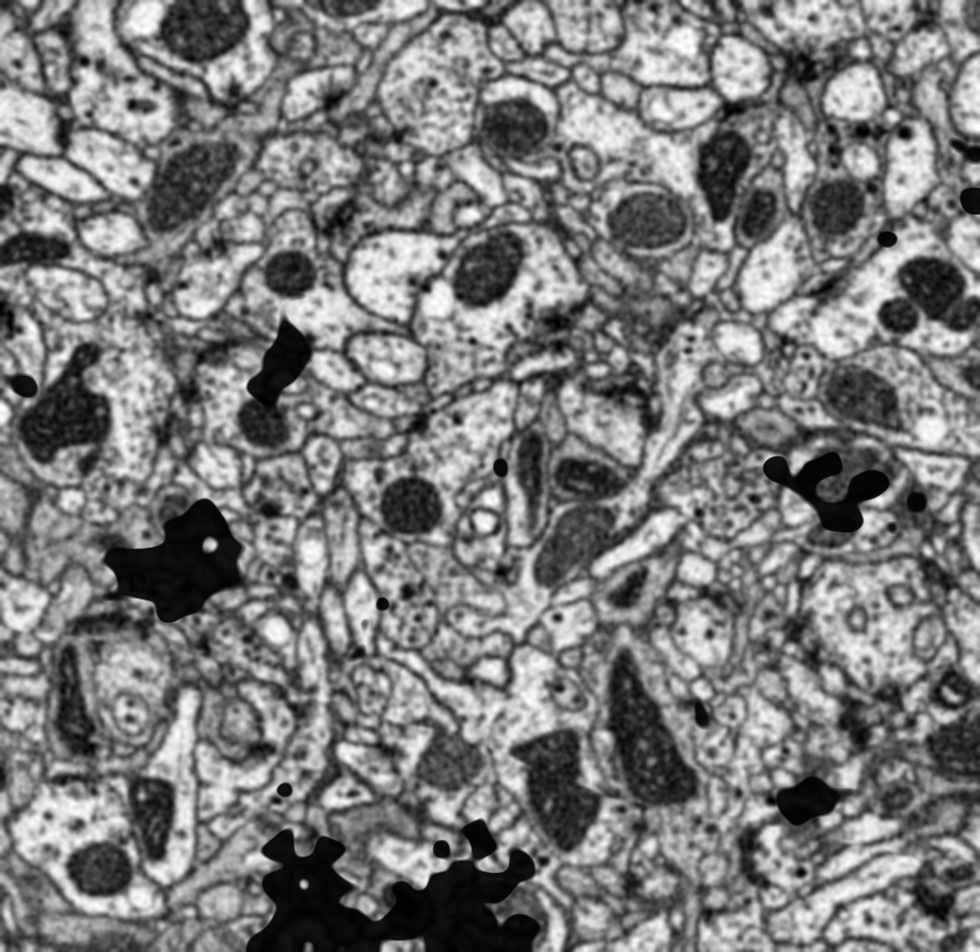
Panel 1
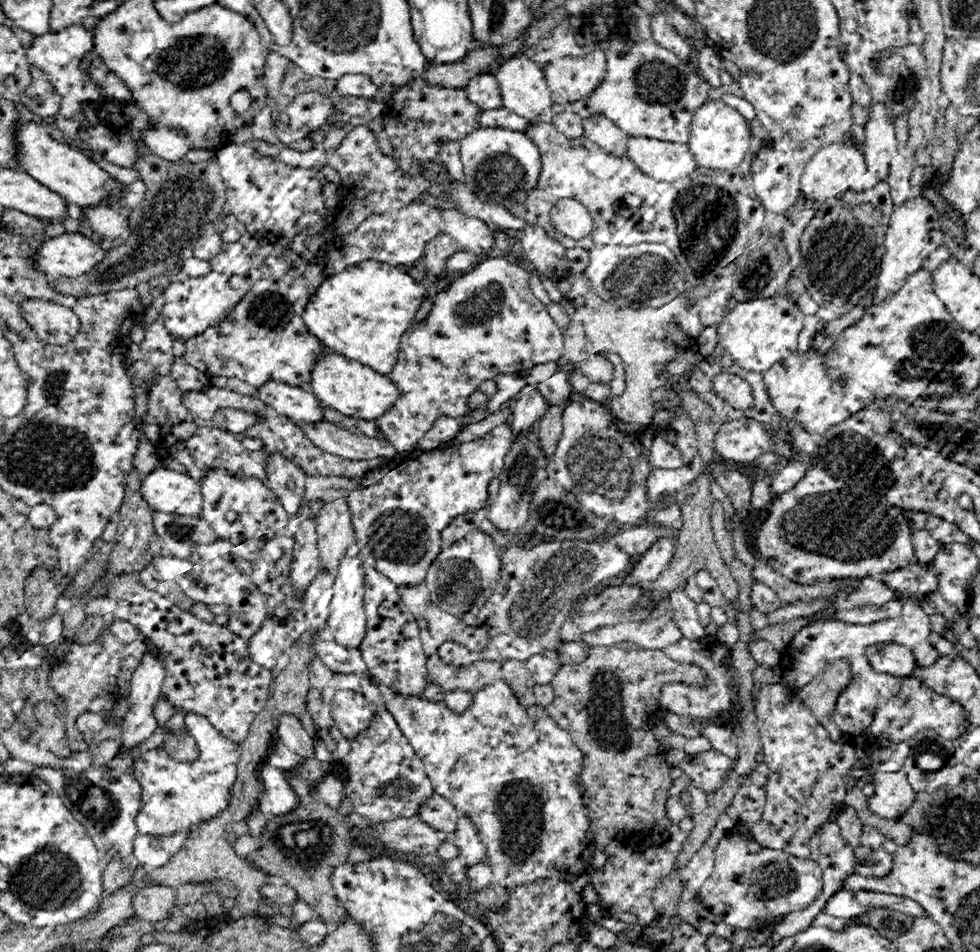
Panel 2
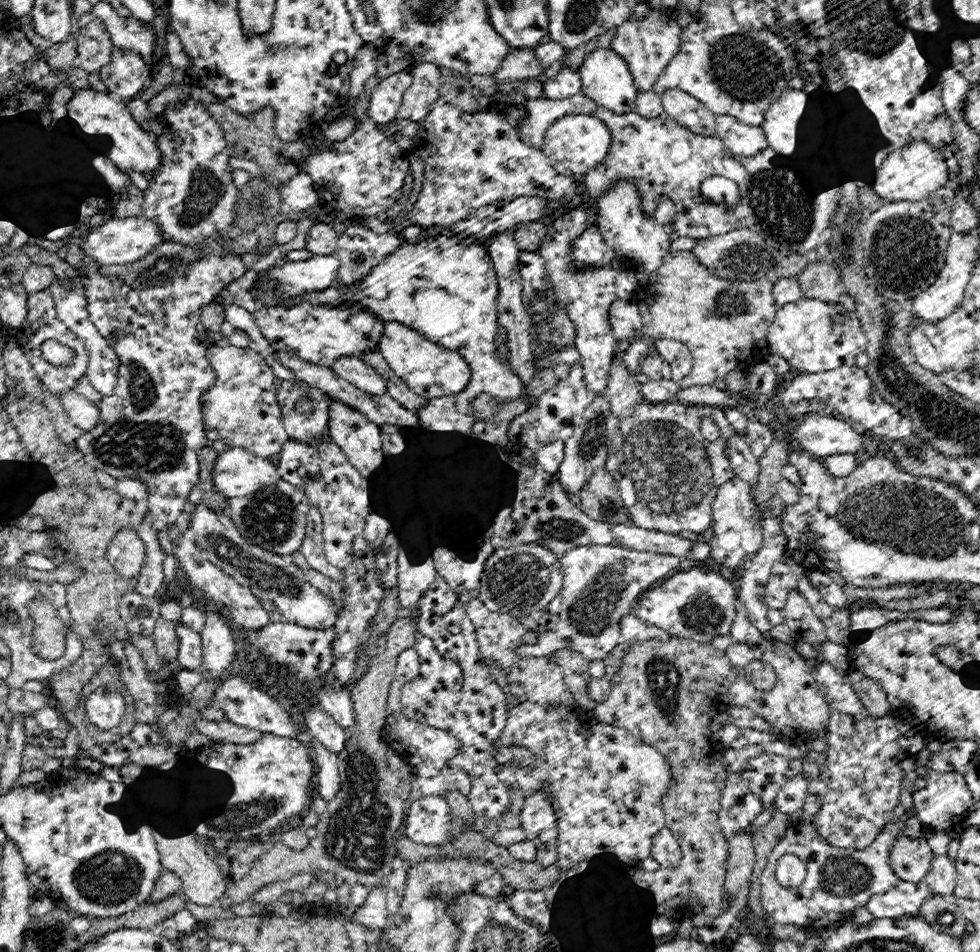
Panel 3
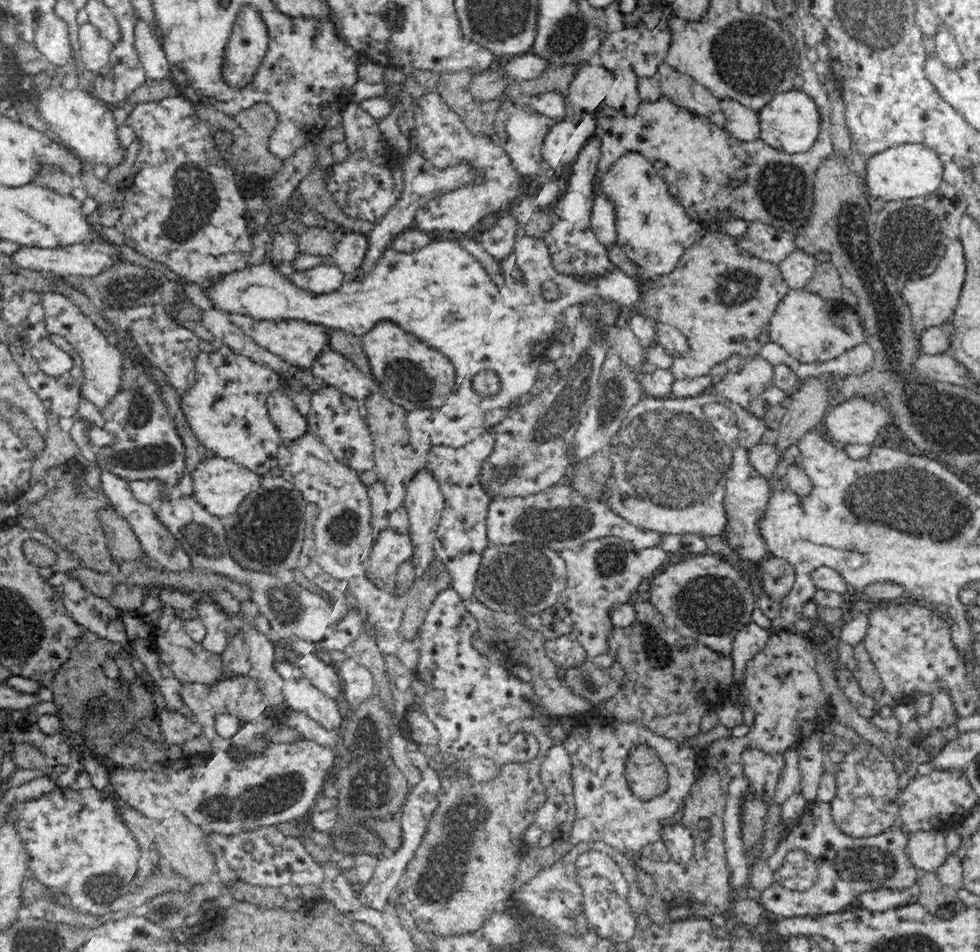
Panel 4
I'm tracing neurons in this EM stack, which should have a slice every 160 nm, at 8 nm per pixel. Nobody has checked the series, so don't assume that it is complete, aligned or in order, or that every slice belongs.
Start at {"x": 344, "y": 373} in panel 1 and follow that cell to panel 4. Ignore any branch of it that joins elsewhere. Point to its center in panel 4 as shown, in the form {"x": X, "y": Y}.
{"x": 339, "y": 371}

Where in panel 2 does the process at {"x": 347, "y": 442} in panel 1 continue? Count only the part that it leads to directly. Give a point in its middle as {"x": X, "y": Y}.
{"x": 329, "y": 489}

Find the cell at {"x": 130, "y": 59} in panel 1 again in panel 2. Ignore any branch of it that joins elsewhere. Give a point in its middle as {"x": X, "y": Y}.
{"x": 85, "y": 114}

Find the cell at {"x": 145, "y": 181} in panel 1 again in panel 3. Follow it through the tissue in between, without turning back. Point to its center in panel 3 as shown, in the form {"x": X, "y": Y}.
{"x": 104, "y": 123}

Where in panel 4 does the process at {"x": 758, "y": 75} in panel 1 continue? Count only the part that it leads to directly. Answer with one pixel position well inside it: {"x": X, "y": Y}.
{"x": 791, "y": 123}

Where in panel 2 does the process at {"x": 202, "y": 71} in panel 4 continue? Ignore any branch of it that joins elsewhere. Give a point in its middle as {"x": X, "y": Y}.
{"x": 183, "y": 74}

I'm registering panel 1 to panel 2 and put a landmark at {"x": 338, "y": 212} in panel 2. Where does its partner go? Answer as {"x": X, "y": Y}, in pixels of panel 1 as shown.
{"x": 352, "y": 171}

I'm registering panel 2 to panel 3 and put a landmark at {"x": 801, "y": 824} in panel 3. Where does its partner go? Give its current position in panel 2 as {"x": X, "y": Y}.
{"x": 741, "y": 826}

